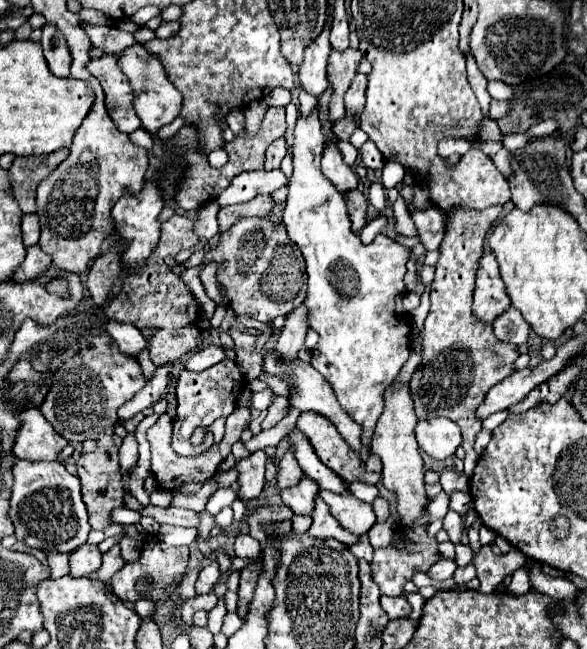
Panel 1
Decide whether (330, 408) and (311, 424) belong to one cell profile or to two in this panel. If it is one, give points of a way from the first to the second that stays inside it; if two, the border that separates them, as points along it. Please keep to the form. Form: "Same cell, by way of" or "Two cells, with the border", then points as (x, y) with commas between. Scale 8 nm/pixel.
Two cells, with the border (302, 412), (314, 412), (329, 419), (336, 426), (341, 438), (350, 446), (350, 449), (360, 456)

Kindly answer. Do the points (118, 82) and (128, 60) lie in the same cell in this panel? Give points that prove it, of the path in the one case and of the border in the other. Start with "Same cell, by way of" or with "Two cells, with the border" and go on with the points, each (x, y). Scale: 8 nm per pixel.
Two cells, with the border (116, 54), (120, 71), (129, 79), (129, 86), (133, 91), (133, 106), (136, 115), (141, 119), (141, 128)

